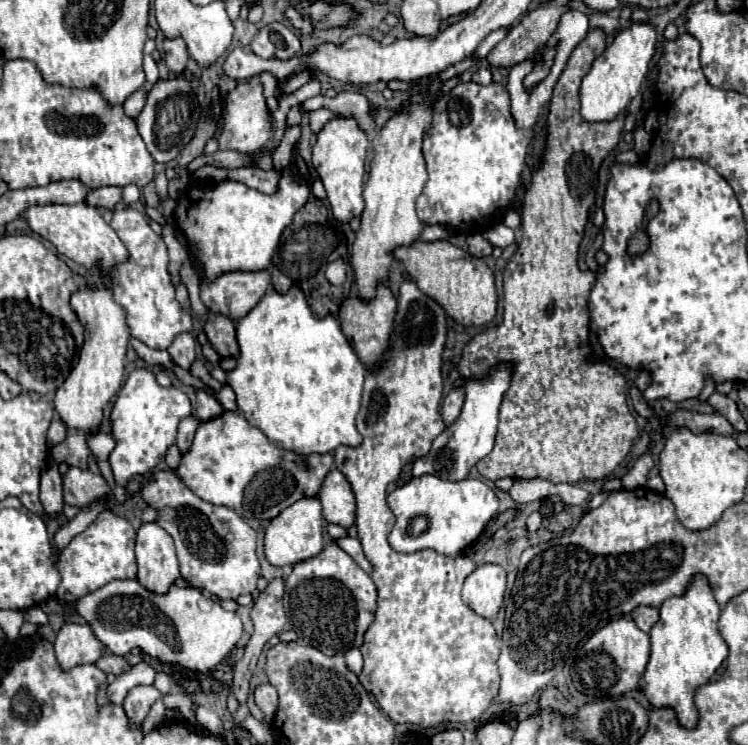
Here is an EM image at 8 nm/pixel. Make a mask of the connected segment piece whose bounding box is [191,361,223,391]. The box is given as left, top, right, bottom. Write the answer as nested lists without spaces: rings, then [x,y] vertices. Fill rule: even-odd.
[[[195,361],[195,363],[191,365],[191,373],[193,373],[195,377],[199,377],[211,391],[219,391],[219,389],[223,387],[219,381],[215,381],[215,379],[209,375],[209,371],[205,369],[205,365],[203,365],[201,361]]]

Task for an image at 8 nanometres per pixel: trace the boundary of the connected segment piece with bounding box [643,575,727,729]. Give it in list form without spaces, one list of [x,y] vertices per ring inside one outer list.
[[[695,575],[683,595],[669,597],[661,603],[659,613],[661,613],[659,621],[649,631],[649,635],[651,635],[651,657],[649,657],[645,675],[643,675],[643,691],[645,691],[645,697],[649,699],[649,703],[653,707],[659,707],[659,705],[673,707],[677,717],[679,717],[679,723],[687,725],[691,729],[691,725],[695,725],[695,721],[697,721],[695,703],[693,703],[695,689],[705,685],[711,679],[711,675],[719,669],[723,659],[727,657],[727,645],[725,645],[725,641],[723,641],[723,637],[719,635],[719,629],[717,629],[717,619],[719,619],[721,609],[719,609],[715,597],[713,597],[713,591],[711,591],[707,577]]]

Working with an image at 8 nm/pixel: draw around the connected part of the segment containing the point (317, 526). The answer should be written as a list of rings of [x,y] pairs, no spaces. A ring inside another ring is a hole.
[[[303,497],[283,509],[275,519],[271,519],[265,531],[265,555],[271,565],[285,567],[295,565],[299,561],[315,557],[325,545],[323,539],[323,517],[321,517],[321,503],[317,497]]]

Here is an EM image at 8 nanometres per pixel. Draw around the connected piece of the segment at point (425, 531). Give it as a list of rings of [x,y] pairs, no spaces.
[[[421,475],[389,493],[387,505],[397,519],[391,533],[391,547],[395,551],[413,553],[419,549],[433,549],[441,555],[457,557],[481,535],[491,517],[497,515],[499,499],[481,479],[467,477],[463,481],[447,481],[433,475]]]

